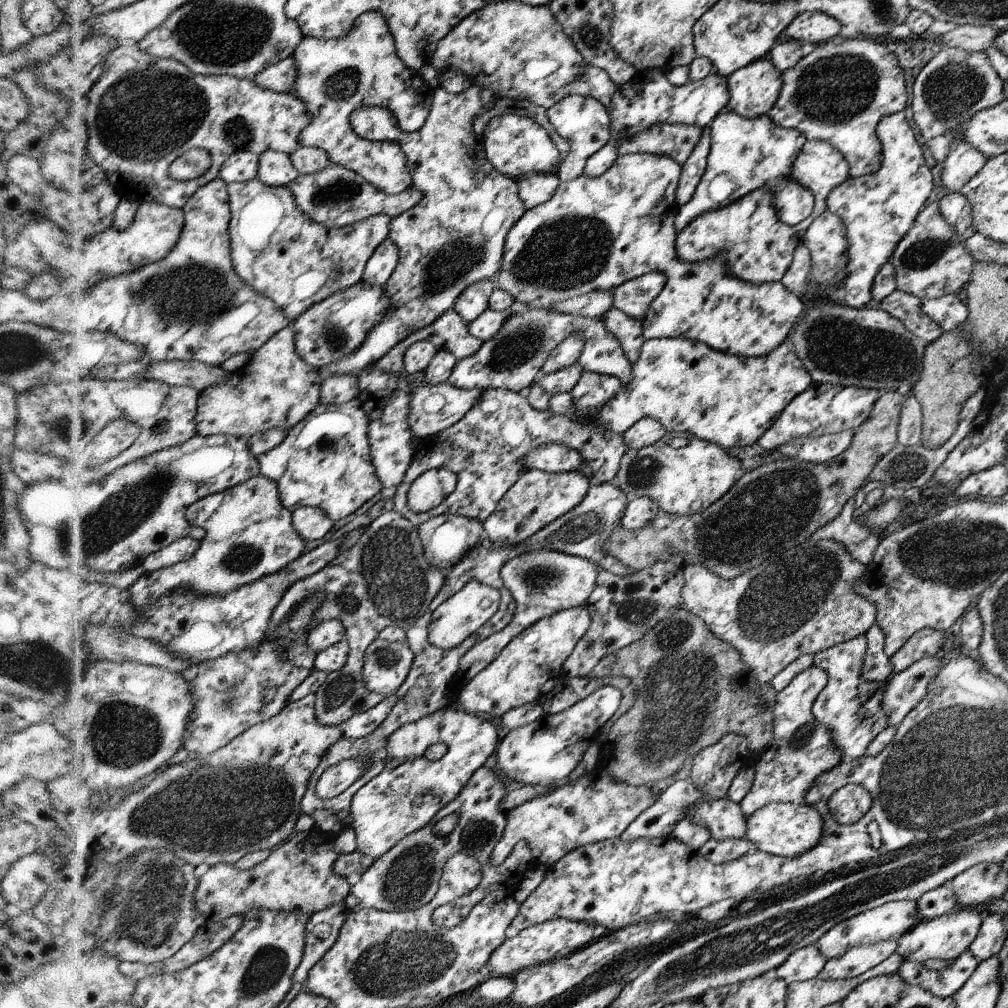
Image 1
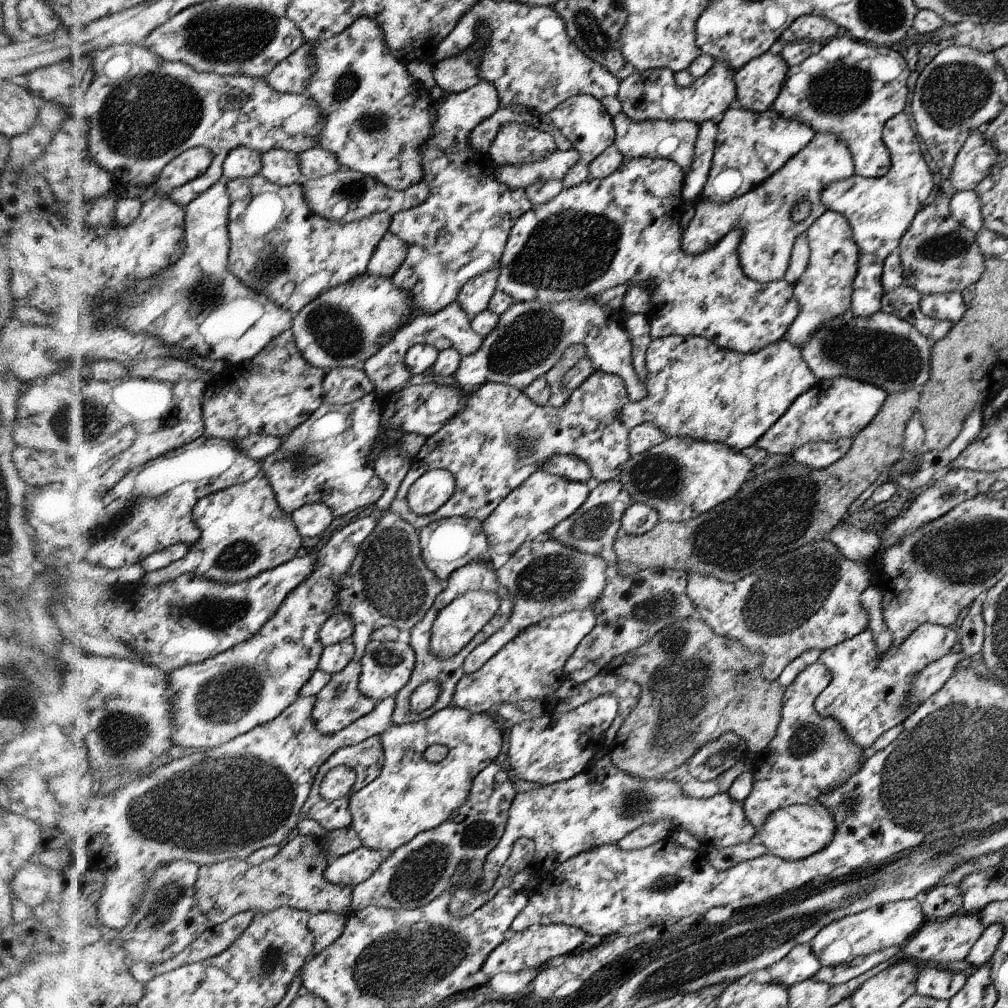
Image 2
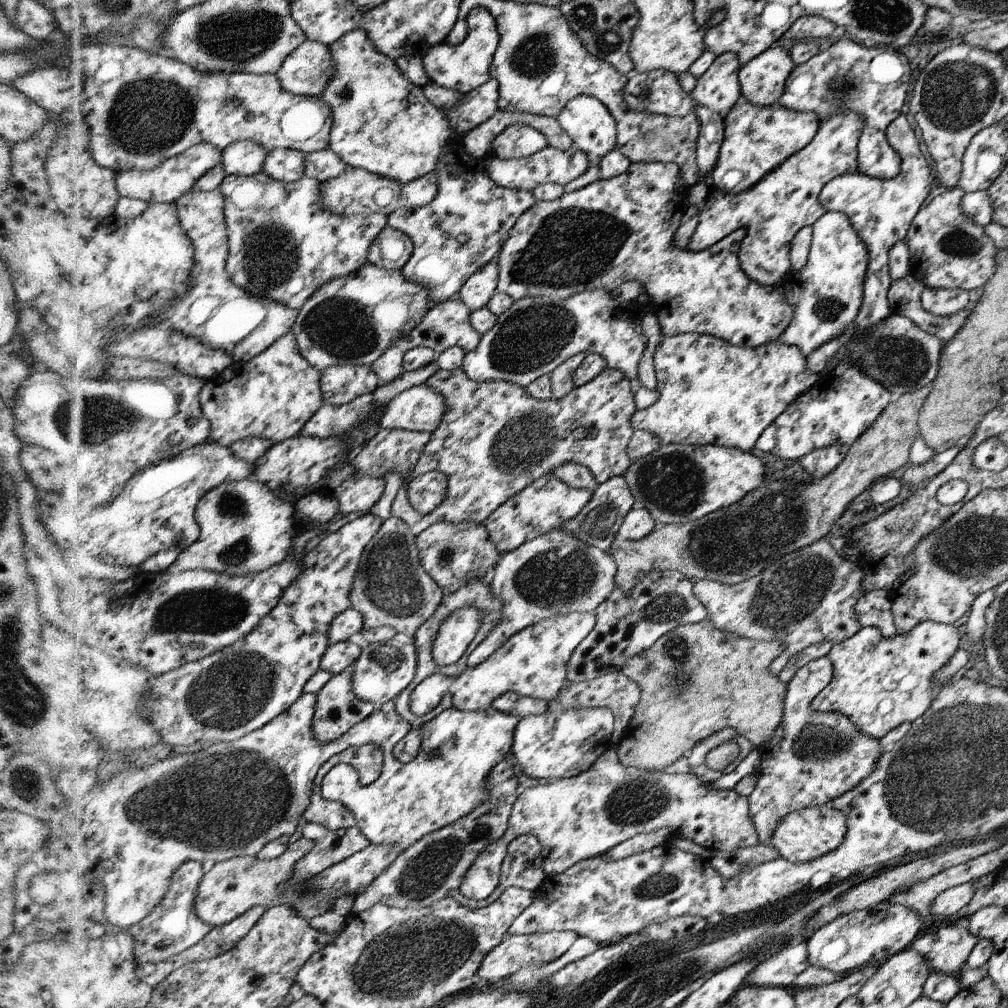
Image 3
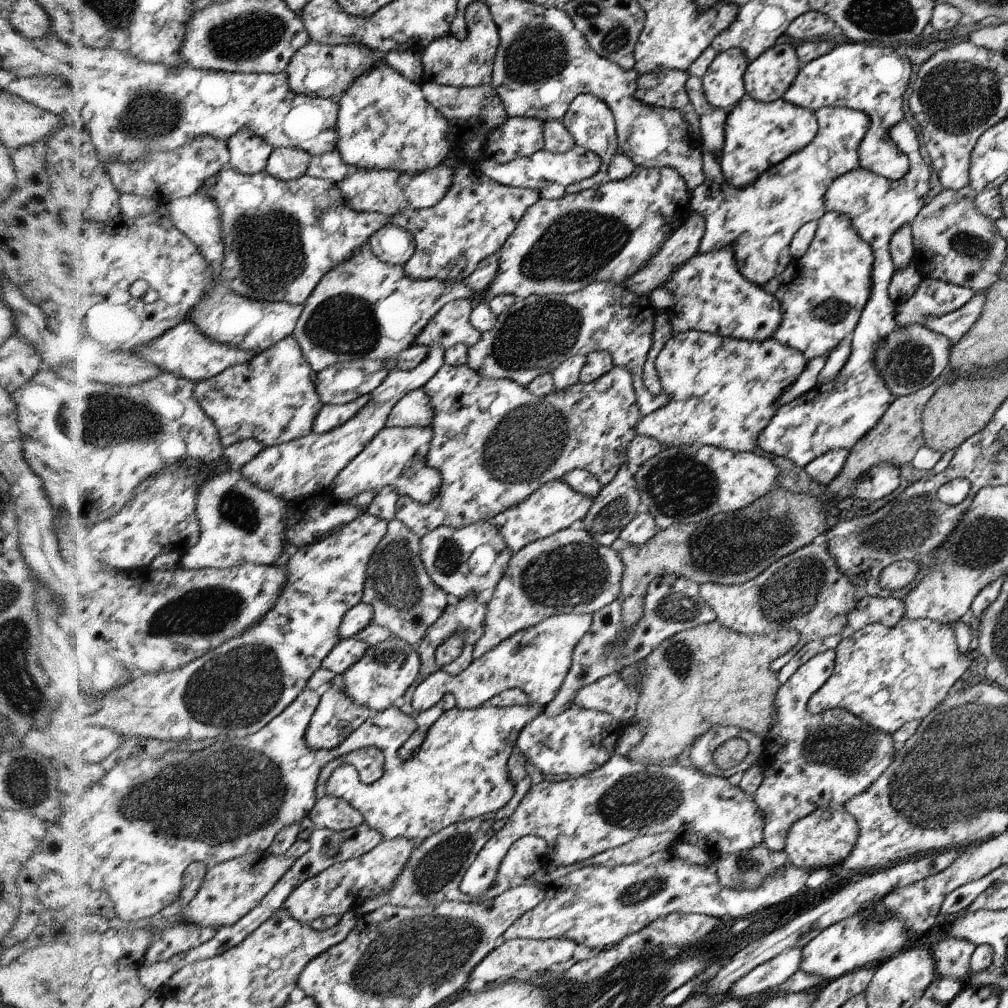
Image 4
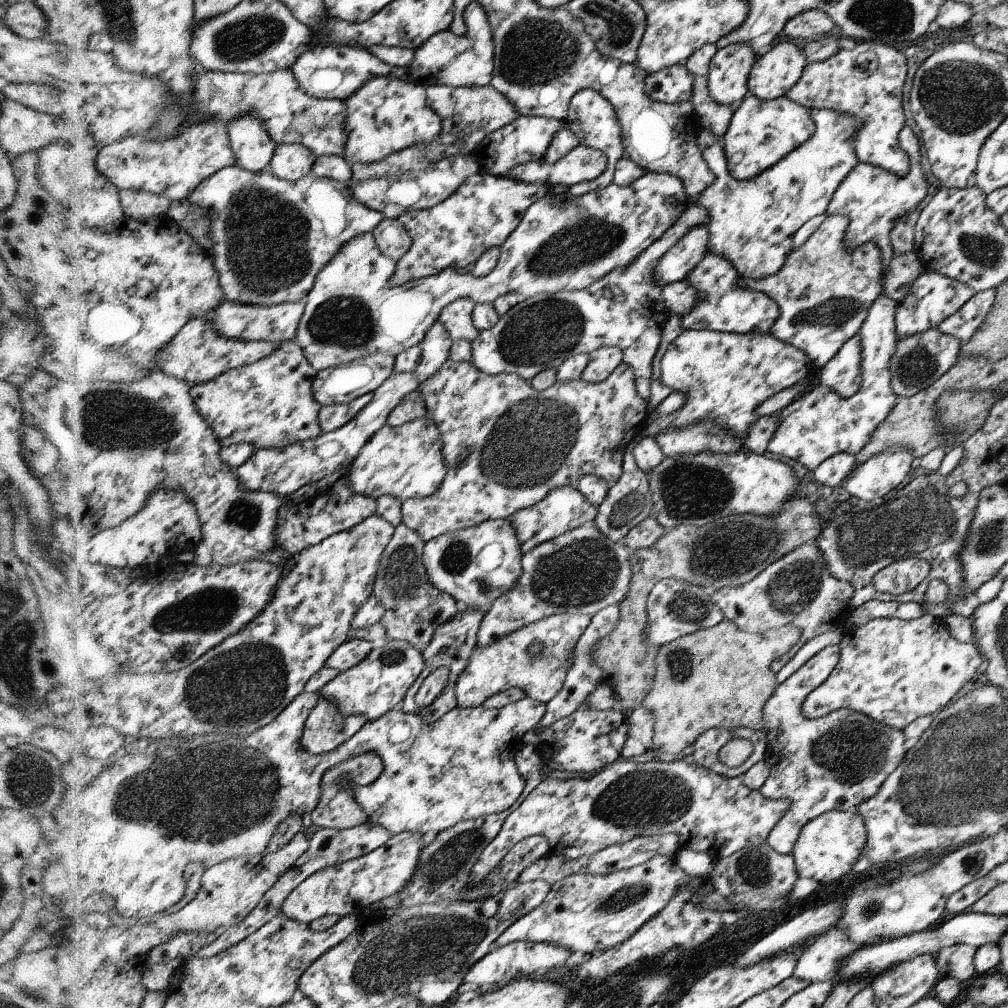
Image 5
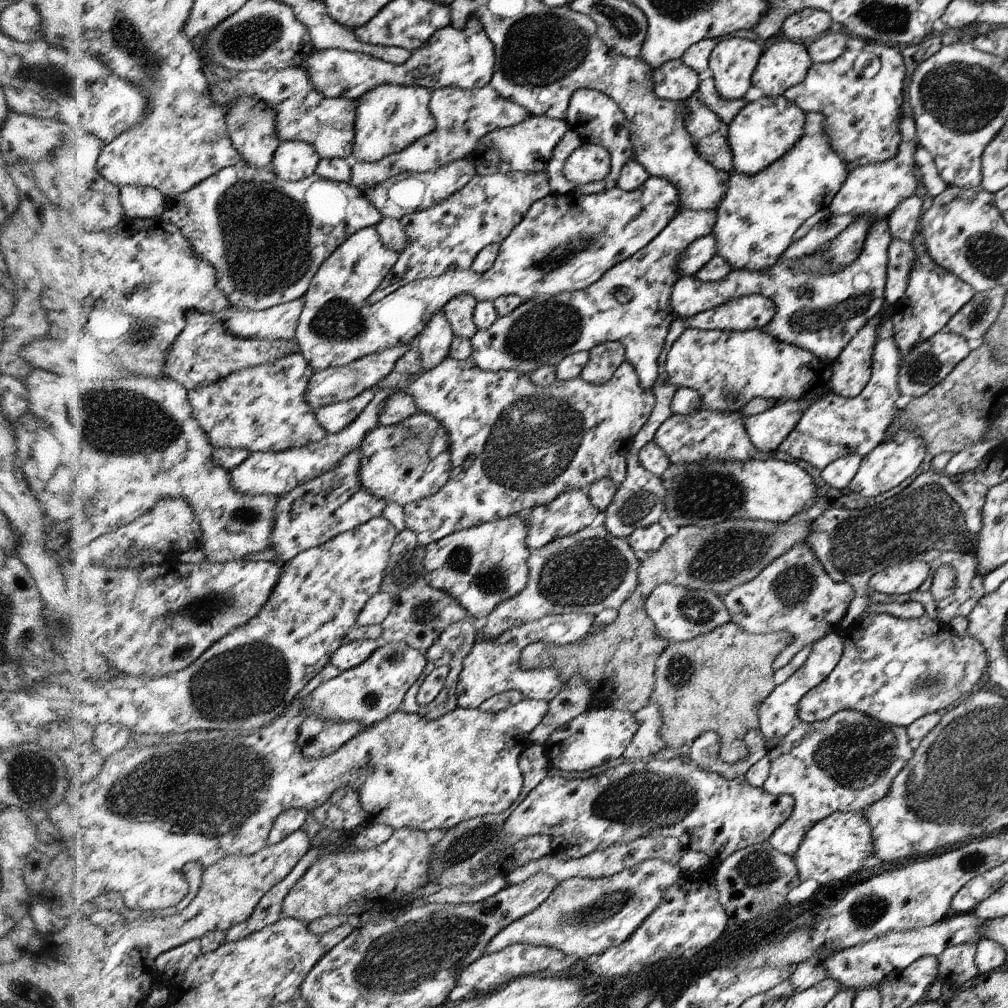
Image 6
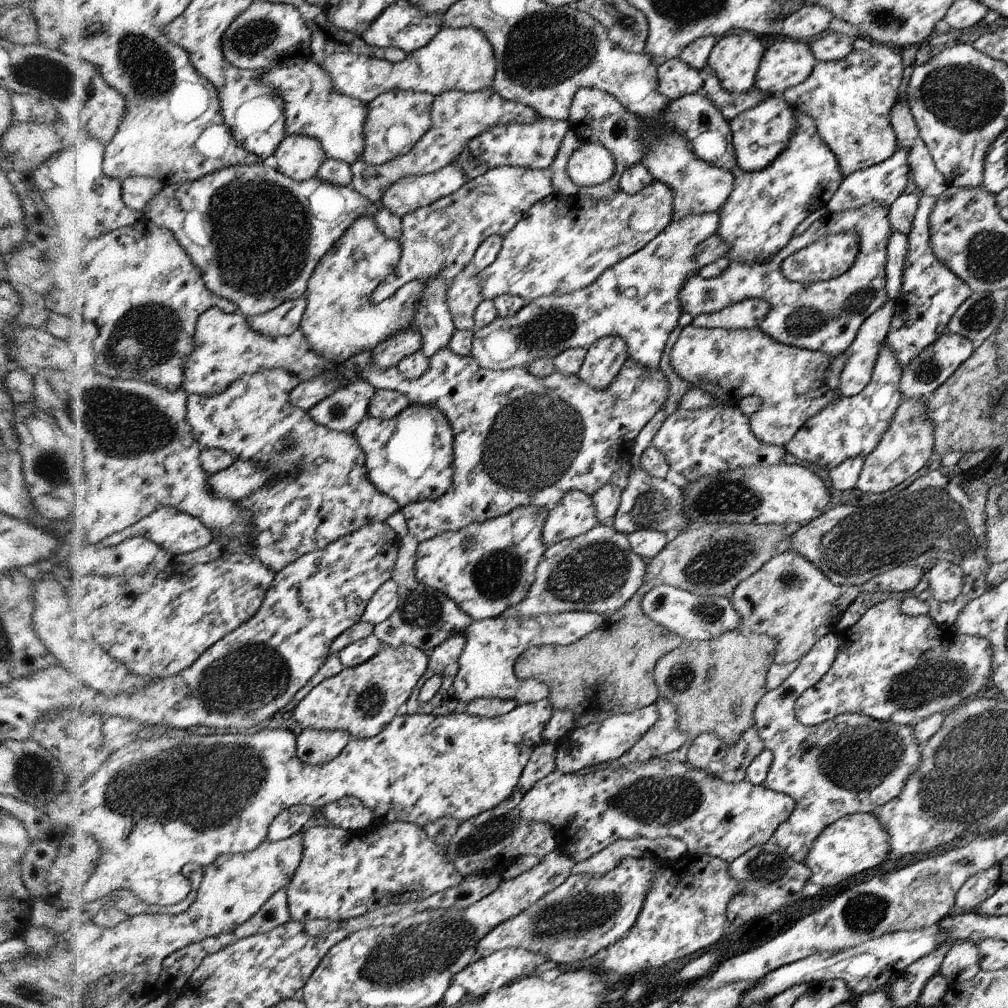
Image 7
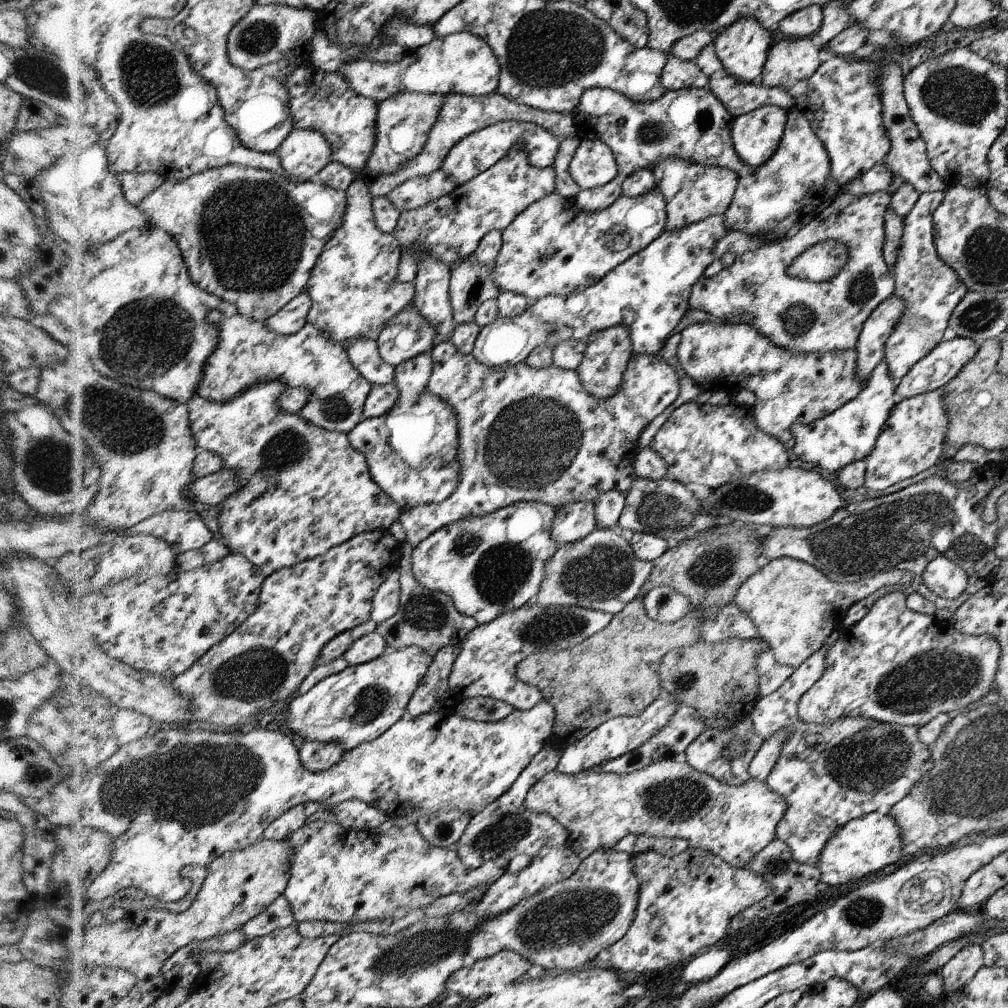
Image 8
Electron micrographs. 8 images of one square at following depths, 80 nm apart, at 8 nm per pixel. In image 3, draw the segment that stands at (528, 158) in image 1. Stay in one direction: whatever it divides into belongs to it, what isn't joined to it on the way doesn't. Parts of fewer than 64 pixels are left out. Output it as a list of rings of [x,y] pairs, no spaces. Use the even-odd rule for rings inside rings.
[[[512,124],[493,139],[491,153],[499,160],[522,159],[548,148],[548,138],[532,126]]]

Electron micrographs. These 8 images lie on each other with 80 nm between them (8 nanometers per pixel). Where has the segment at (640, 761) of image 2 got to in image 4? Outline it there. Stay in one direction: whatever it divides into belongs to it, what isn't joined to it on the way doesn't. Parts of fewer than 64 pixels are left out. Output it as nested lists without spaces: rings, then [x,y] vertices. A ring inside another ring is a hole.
[[[712,621],[706,625],[700,625],[695,629],[683,630],[673,637],[663,640],[644,660],[643,666],[639,667],[639,673],[643,676],[641,679],[640,690],[642,696],[639,697],[637,702],[637,709],[635,712],[636,724],[644,730],[644,738],[640,744],[636,744],[632,748],[630,754],[626,754],[628,760],[634,761],[638,764],[658,764],[659,762],[670,760],[671,758],[683,758],[683,752],[692,746],[696,740],[700,739],[700,736],[707,735],[712,728],[734,726],[754,734],[754,736],[760,736],[760,738],[767,738],[772,730],[773,720],[775,719],[775,700],[778,694],[779,688],[782,686],[778,681],[777,673],[772,671],[771,664],[779,656],[786,654],[788,651],[792,651],[796,646],[799,639],[799,632],[795,628],[782,627],[780,629],[773,630],[766,635],[745,635],[736,631],[732,631],[724,626],[724,624],[716,621]]]

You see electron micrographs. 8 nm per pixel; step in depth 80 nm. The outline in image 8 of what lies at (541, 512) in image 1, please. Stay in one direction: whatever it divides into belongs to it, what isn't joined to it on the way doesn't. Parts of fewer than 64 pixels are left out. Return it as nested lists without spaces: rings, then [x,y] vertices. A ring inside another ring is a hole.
[[[578,501],[558,510],[551,537],[558,546],[582,540],[597,528],[593,501]]]

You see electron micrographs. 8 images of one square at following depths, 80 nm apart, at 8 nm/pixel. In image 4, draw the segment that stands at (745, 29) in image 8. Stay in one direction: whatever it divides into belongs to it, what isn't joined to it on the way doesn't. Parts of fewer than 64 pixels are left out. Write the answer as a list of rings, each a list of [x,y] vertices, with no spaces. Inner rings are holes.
[[[741,48],[717,53],[702,77],[703,90],[708,102],[729,115],[747,94],[744,75],[750,61]]]

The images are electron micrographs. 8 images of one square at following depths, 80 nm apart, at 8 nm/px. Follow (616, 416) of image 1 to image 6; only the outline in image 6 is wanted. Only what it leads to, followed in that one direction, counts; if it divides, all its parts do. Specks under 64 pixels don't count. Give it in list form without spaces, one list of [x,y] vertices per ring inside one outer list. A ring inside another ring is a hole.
[[[686,327],[678,340],[668,351],[665,367],[667,381],[681,389],[696,389],[702,397],[700,409],[710,409],[722,412],[742,412],[752,399],[763,398],[775,403],[764,412],[749,416],[746,419],[748,436],[757,449],[762,452],[776,452],[782,441],[802,418],[803,412],[820,396],[832,392],[831,379],[833,362],[820,360],[815,353],[797,347],[796,345],[776,340],[764,329],[749,331],[700,330]]]

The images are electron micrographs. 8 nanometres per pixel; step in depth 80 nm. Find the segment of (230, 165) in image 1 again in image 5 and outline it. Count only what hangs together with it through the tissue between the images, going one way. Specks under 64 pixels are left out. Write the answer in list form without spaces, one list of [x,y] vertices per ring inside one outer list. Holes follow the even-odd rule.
[[[254,113],[245,114],[229,124],[229,131],[236,156],[239,158],[238,165],[252,172],[270,169],[280,144],[273,138],[267,124],[262,119],[259,119]]]

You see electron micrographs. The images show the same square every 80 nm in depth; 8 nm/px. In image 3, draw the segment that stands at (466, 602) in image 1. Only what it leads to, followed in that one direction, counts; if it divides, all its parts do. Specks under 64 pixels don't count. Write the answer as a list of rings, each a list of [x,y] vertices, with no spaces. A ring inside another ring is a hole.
[[[474,606],[454,610],[442,624],[432,648],[436,664],[452,665],[458,662],[476,636],[482,622],[482,614]]]

